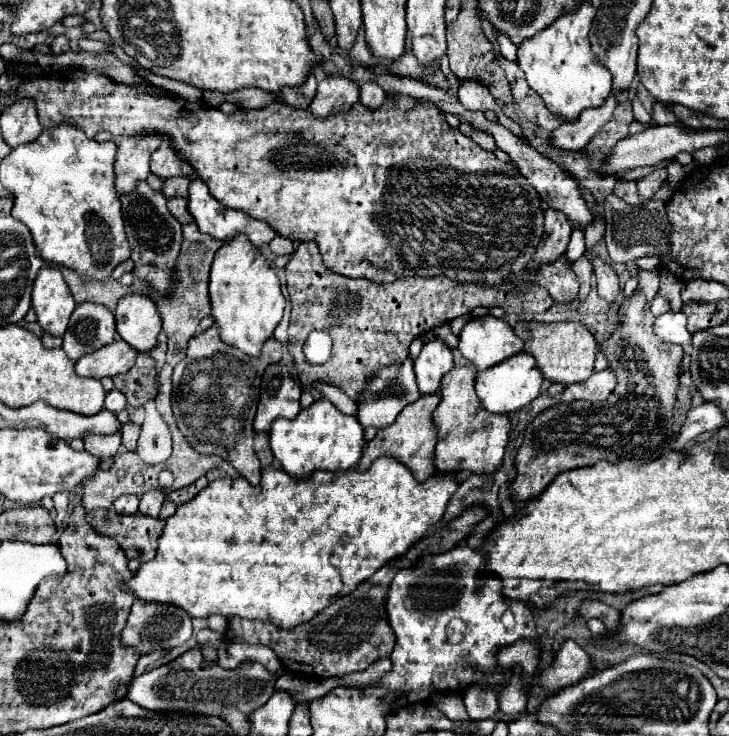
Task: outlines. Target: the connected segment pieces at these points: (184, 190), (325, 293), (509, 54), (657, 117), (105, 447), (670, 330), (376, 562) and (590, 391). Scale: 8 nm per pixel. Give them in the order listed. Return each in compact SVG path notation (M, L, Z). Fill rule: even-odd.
M170 177L170 179L162 179L162 193L170 199L170 197L184 197L188 199L188 183L192 177Z
M304 241L286 265L286 287L292 303L288 351L304 387L316 379L328 381L338 385L350 399L358 401L374 373L386 365L404 361L408 357L408 345L424 335L424 331L442 327L476 307L502 307L506 313L516 315L536 311L540 315L554 303L546 289L532 287L524 293L518 291L516 283L514 275L498 287L486 287L484 283L454 283L448 277L406 277L392 283L352 279L330 271L322 263L318 245L314 241ZM312 329L326 331L332 337L332 357L324 365L308 363L302 353L302 345Z
M499 33L497 35L497 42L499 45L500 55L509 60L516 61L517 60L517 46L515 46L509 39L506 34Z
M654 103L654 111L652 111L652 119L656 121L656 125L672 125L678 123L678 119L666 109L664 103Z
M90 435L84 437L84 447L88 453L94 453L100 461L106 461L120 453L120 435Z
M664 313L656 317L654 321L654 333L664 341L664 343L676 343L676 345L686 345L692 341L692 335L686 329L686 317L684 313Z
M390 457L376 459L366 473L358 473L354 469L350 469L346 473L318 471L318 473L312 473L312 477L302 477L302 479L290 477L282 469L268 467L268 469L262 471L262 481L256 487L252 487L244 477L220 477L220 479L212 481L206 489L202 489L192 501L180 505L176 509L176 513L166 519L166 525L162 529L162 537L158 537L156 557L152 561L148 561L148 563L140 565L140 569L134 573L134 577L124 581L122 587L132 591L138 601L156 601L156 603L178 605L190 617L210 617L210 615L244 617L244 619L270 621L270 623L274 623L278 627L290 629L290 627L296 627L296 625L300 625L304 621L310 621L314 615L318 615L322 609L326 609L326 605L330 605L338 597L352 593L358 583L372 577L390 559L396 559L396 557L404 555L408 551L408 547L414 541L418 541L430 525L434 525L434 523L438 523L442 519L442 515L446 511L446 505L448 505L448 499L452 497L456 487L458 487L458 481L456 481L456 477L452 473L442 475L442 477L432 477L426 483L418 483L412 477L410 469L406 469L398 461L392 461Z
M604 369L600 373L592 373L586 381L582 383L574 383L570 387L566 387L562 391L562 395L558 395L558 403L572 403L578 399L590 399L590 401L606 401L608 395L612 393L616 385L616 377L612 375L612 371Z

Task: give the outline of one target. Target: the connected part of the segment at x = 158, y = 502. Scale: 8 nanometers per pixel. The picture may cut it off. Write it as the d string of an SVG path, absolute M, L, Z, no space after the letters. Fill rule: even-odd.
M148 491L140 497L140 507L138 511L142 515L148 515L148 517L158 517L160 515L160 507L162 507L162 501L164 501L164 493L162 491Z

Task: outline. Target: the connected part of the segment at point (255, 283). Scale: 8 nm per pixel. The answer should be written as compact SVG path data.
M242 235L226 241L214 257L210 271L210 301L212 319L220 329L222 341L238 347L250 357L260 355L262 345L272 337L284 311L284 297L274 269L266 263L262 251Z

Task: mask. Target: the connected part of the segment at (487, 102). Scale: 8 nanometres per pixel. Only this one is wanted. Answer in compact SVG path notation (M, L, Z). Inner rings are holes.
M466 79L460 83L458 101L470 111L488 111L488 109L494 113L502 111L502 105L490 95L486 85L472 81L472 79Z

